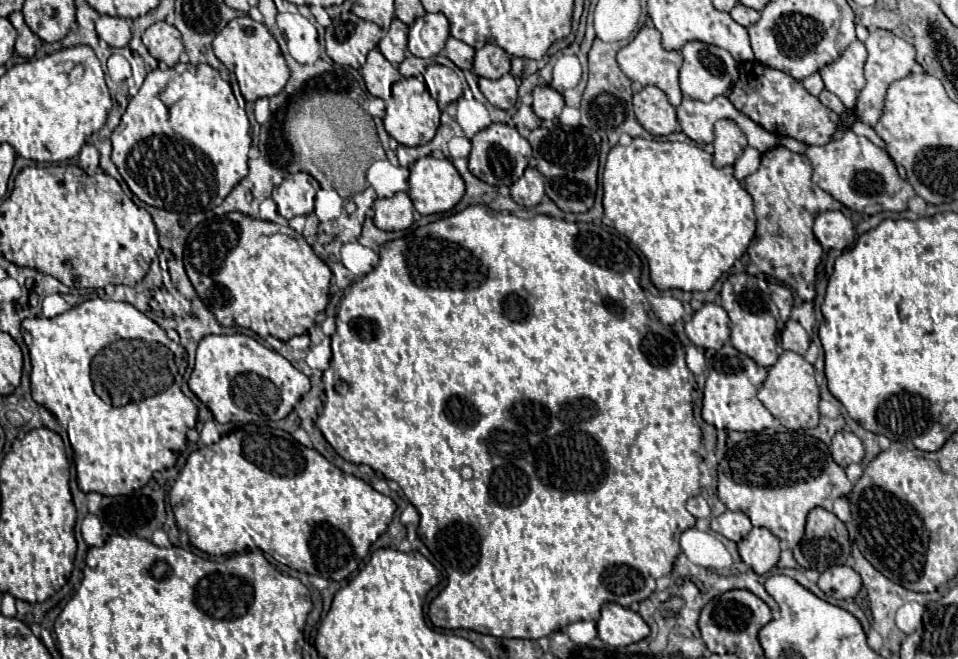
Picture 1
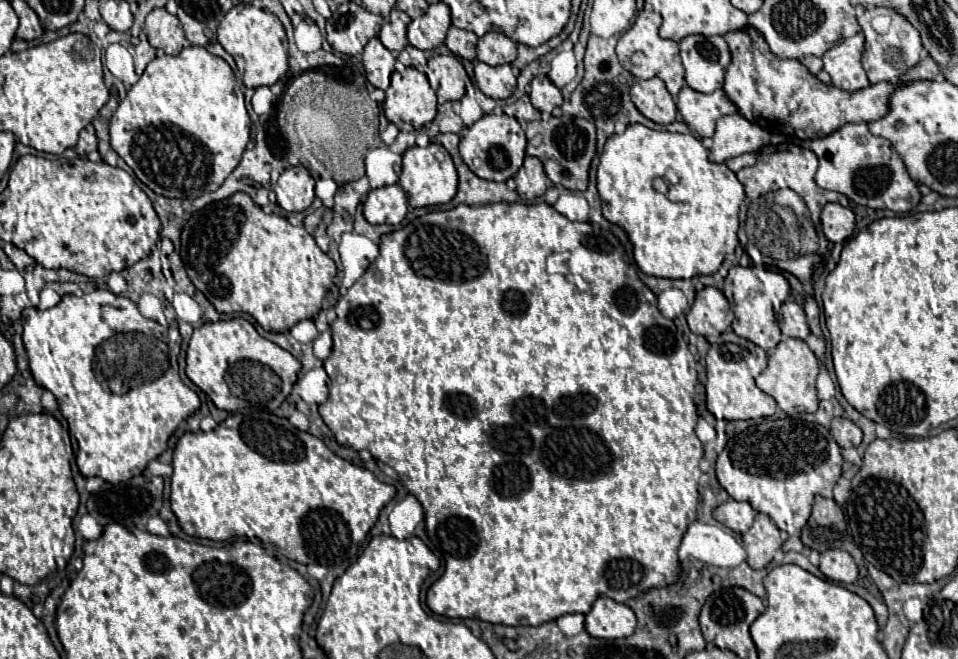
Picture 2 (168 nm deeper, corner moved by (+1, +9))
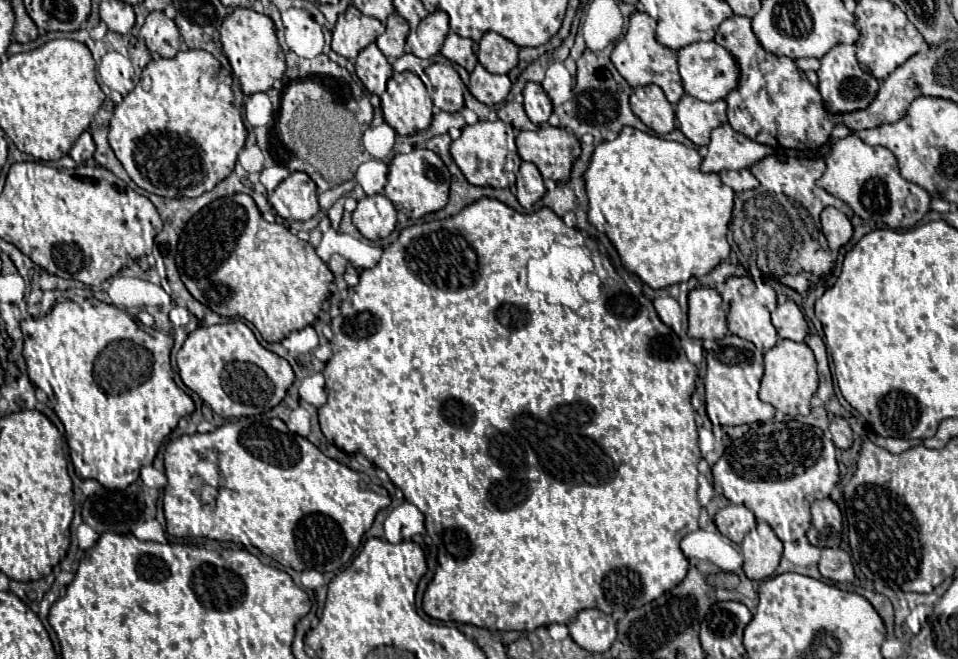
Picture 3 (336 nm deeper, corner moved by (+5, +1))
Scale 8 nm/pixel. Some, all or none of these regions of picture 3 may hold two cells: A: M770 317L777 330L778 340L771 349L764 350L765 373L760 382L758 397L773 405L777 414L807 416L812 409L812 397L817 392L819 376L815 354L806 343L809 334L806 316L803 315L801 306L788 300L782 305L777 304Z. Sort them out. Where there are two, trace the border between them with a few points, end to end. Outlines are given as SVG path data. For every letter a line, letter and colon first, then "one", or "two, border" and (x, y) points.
A: two, border (778, 338), (792, 340), (805, 342)

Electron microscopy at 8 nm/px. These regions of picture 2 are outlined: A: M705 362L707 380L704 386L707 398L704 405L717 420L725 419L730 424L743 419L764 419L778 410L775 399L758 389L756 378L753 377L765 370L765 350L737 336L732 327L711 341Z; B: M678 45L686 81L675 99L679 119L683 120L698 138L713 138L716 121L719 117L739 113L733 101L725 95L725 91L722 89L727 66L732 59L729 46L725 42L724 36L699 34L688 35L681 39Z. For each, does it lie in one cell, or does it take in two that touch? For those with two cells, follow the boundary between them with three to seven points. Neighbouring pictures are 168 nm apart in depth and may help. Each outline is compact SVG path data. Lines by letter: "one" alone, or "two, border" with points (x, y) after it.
A: one
B: two, border (685, 84), (695, 90), (706, 93), (717, 88), (721, 89)

